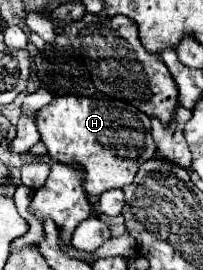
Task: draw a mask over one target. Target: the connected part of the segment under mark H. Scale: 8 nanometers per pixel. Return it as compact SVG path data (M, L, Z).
M62 95L54 99L50 105L42 107L36 123L42 135L42 143L46 145L52 161L86 167L84 189L88 195L102 195L108 189L122 189L130 185L134 181L138 167L156 153L156 143L152 141L152 135L150 135L150 117L144 115L140 109L132 107L130 103L120 103L106 97L90 99L90 97Z

